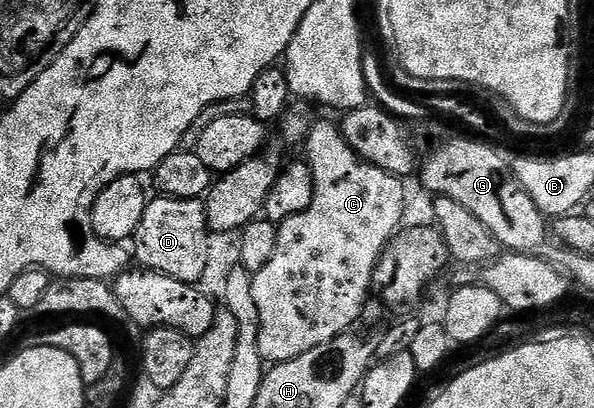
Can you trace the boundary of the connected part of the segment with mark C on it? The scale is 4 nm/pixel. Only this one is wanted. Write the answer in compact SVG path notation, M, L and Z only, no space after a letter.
M316 120L311 126L311 134L307 136L306 149L305 164L309 166L313 175L313 203L309 203L309 207L305 211L278 222L279 239L275 245L275 251L269 259L269 263L265 263L265 267L261 267L261 271L257 271L251 278L253 299L257 299L257 315L259 316L257 343L264 362L267 363L297 359L297 355L305 355L305 351L313 351L313 347L321 347L325 343L329 343L334 337L339 337L342 333L348 332L352 328L351 324L354 321L358 322L362 318L365 312L363 304L367 301L367 292L372 292L373 289L375 265L383 256L383 250L386 249L392 237L400 232L401 226L404 224L404 222L402 223L403 208L407 205L407 193L403 190L404 182L391 173L381 171L365 158L357 156L353 151L353 147L349 147L349 143L343 138L343 130L336 122L334 125L331 121Z

